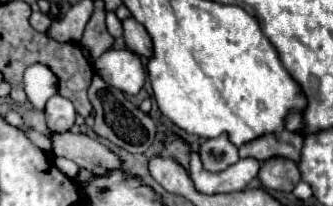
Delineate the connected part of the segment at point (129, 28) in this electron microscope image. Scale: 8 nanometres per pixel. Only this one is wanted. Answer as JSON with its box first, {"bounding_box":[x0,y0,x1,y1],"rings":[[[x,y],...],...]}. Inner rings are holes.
{"bounding_box":[123,17,153,59],"rings":[[[133,17],[123,21],[123,37],[125,37],[127,49],[131,49],[133,53],[137,53],[141,57],[147,57],[147,59],[153,55],[153,43],[151,43],[149,33]]]}

